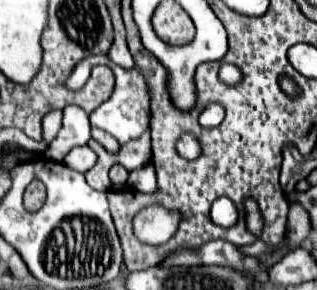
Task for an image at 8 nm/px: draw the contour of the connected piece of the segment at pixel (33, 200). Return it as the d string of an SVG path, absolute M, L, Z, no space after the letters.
M34 180L28 185L23 196L24 207L27 206L28 211L35 212L43 206L45 199L46 189L44 184L39 180Z

